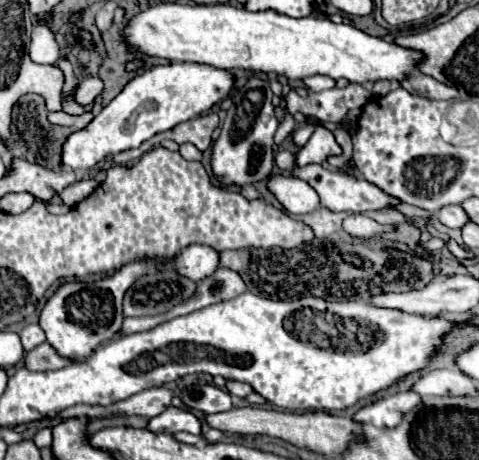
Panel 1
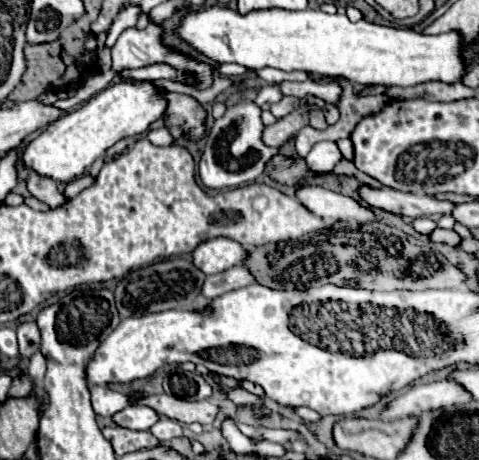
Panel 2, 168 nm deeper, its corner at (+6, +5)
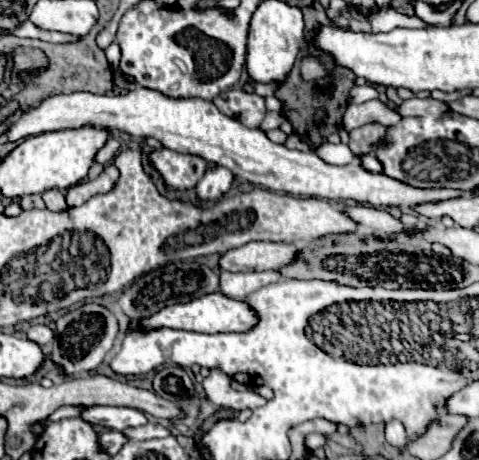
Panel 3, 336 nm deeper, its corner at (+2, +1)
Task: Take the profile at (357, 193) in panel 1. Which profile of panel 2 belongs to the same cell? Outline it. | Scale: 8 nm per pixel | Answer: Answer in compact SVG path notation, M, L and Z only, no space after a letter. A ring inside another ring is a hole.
M370 184L358 186L358 196L374 210L384 210L402 218L422 218L422 216L436 216L436 214L450 214L454 204L448 200L438 200L430 196L418 194L404 194L394 188L374 188Z

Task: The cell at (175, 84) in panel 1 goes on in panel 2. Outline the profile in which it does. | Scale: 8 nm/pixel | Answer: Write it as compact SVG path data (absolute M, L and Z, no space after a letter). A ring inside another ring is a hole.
M122 80L106 90L92 96L84 106L76 108L70 114L64 114L54 124L50 124L42 134L38 134L24 148L24 164L48 178L58 182L70 182L84 174L84 170L100 156L106 154L118 140L144 134L152 122L160 120L166 114L166 92L150 80Z

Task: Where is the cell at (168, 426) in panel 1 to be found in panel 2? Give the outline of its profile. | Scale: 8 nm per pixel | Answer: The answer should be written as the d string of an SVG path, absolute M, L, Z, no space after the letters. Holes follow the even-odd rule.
M132 404L132 406L124 408L122 412L114 414L112 420L118 426L128 428L128 430L148 430L148 428L152 428L152 424L156 424L160 420L160 416L152 408L146 408L146 406L140 406L140 404Z

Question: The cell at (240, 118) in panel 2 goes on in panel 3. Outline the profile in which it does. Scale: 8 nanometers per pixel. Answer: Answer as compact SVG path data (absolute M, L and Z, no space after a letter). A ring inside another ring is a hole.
M216 166L214 170L206 170L204 178L196 186L196 194L200 200L216 202L220 200L220 196L230 192L232 182L234 182L234 174L228 168Z

